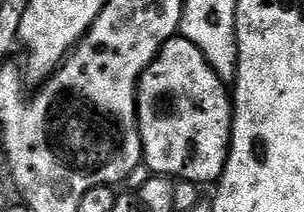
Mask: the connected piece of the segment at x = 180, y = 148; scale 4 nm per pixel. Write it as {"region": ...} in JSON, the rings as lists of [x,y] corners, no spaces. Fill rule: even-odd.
{"region":[[[178,34],[174,39],[168,40],[166,46],[162,46],[154,62],[150,62],[136,84],[136,118],[142,138],[143,163],[150,166],[153,174],[169,178],[183,177],[185,181],[199,186],[212,186],[219,181],[228,161],[228,148],[232,145],[234,115],[229,89],[227,92],[224,88],[227,88],[225,81],[214,74],[202,50],[198,50],[194,42]]]}

